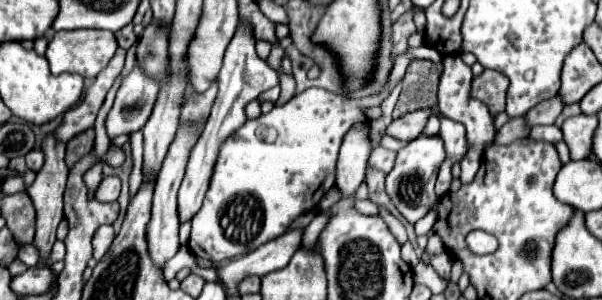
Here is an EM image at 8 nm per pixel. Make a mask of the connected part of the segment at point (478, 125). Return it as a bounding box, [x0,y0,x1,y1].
[438,55,496,183]

